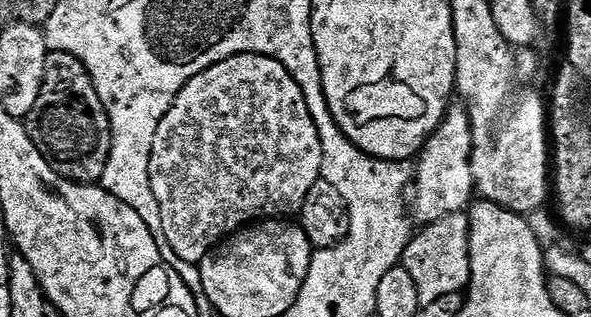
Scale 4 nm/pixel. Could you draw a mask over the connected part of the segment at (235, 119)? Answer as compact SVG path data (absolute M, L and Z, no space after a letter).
M236 55L219 61L196 75L181 90L179 97L171 105L167 117L159 121L159 129L155 133L155 145L151 149L151 189L155 192L155 201L159 201L159 213L163 213L163 233L167 241L171 241L171 249L175 249L181 263L199 265L209 251L228 239L234 231L240 231L241 228L258 221L300 216L307 201L307 193L311 193L311 185L321 180L322 165L323 145L319 141L319 129L315 125L311 109L307 109L303 89L293 80L293 74L284 64L269 55Z

